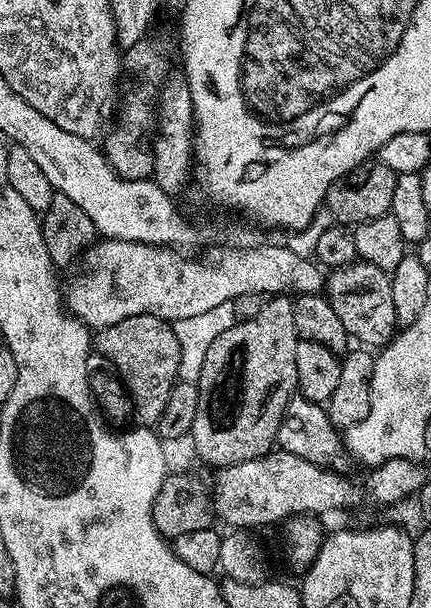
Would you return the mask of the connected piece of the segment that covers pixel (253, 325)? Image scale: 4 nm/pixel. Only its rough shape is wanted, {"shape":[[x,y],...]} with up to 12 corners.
{"shape":[[294,302],[208,347],[190,437],[213,467],[275,448],[296,396]]}

